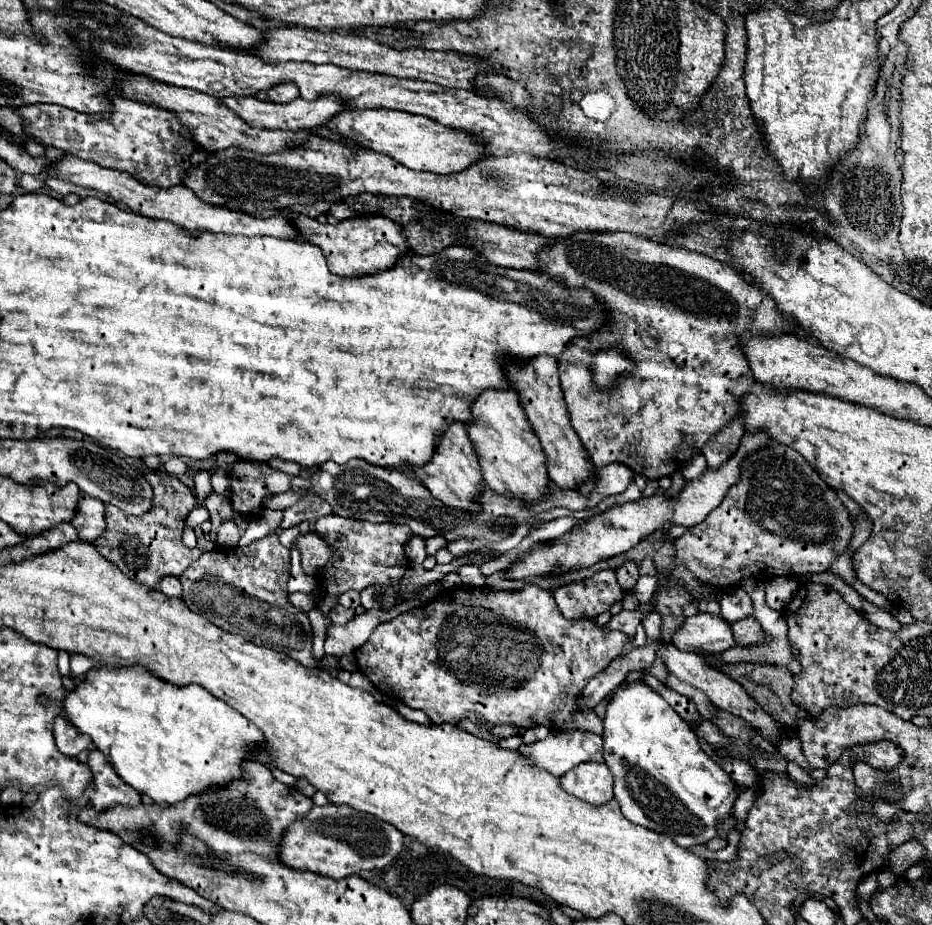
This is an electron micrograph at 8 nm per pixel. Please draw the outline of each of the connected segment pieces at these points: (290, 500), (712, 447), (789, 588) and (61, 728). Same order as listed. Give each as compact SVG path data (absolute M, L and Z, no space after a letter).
M290 489L290 491L286 491L286 493L268 497L268 501L264 501L264 507L268 507L268 509L286 509L286 507L294 505L296 501L300 501L300 497L302 497L302 493Z
M736 417L730 425L726 425L708 445L704 445L704 457L708 461L708 469L718 469L722 463L726 463L738 449L740 439L744 435L742 419Z
M782 576L766 579L766 603L768 603L768 607L782 611L788 605L788 601L792 601L798 587L799 584L792 577Z
M60 715L54 721L54 737L56 747L68 757L76 757L80 751L92 747L92 743L82 733L76 733L76 729L72 729L72 725L68 725L68 721L64 721Z

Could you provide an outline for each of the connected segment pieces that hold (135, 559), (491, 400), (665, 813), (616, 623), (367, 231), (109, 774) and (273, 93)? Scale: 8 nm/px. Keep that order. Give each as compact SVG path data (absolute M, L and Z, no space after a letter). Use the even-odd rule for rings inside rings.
M146 471L144 477L154 491L152 509L134 517L114 505L106 505L106 531L94 545L108 561L116 563L124 575L154 589L164 575L180 575L192 561L196 561L196 557L200 557L198 549L188 549L182 543L184 517L196 505L196 497L192 489L166 471Z
M486 389L470 405L472 421L466 423L472 449L478 455L482 477L486 485L502 495L520 497L526 503L536 503L544 493L548 493L548 473L546 459L536 439L524 409L520 407L518 393L508 389Z
M642 681L628 683L628 687L610 695L604 717L604 759L614 775L614 797L624 817L636 825L668 835L680 847L706 845L718 837L716 825L732 817L732 807L738 797L732 777L700 749L692 727Z
M653 601L648 604L639 604L634 611L622 610L619 614L612 616L610 621L604 627L604 633L608 631L619 630L628 636L634 637L637 626L642 622L642 618L653 610Z
M370 215L370 217L352 217L344 219L338 225L320 223L310 217L294 217L296 225L300 225L300 233L304 233L304 241L320 247L328 257L328 267L336 275L356 275L356 273L378 273L390 269L400 255L408 251L408 239L404 235L402 225L396 225L388 217Z
M94 749L90 753L88 767L94 773L94 785L88 795L90 795L92 805L96 805L98 811L108 809L114 803L122 803L122 805L140 803L140 799L142 799L140 793L136 793L136 789L132 789L130 785L120 781L120 777L112 769L112 765L106 761L106 757L98 749Z
M288 83L288 85L276 85L276 89L268 89L264 93L258 93L256 97L260 99L268 99L268 101L274 101L274 103L290 103L294 99L298 99L298 89L296 85Z

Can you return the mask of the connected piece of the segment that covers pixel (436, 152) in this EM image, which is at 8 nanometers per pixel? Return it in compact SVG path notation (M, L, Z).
M344 109L334 115L324 127L340 137L346 137L354 143L360 143L376 153L388 155L400 165L406 165L414 171L432 171L432 173L456 173L458 169L466 169L472 161L486 157L484 149L478 141L462 131L450 129L436 121L430 121L422 115L412 115L404 111L392 109Z

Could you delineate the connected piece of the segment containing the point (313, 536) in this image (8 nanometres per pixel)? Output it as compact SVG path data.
M308 531L306 535L298 537L296 547L302 553L302 571L306 575L314 575L318 569L322 569L334 553L332 547L326 543L326 539L314 531Z

